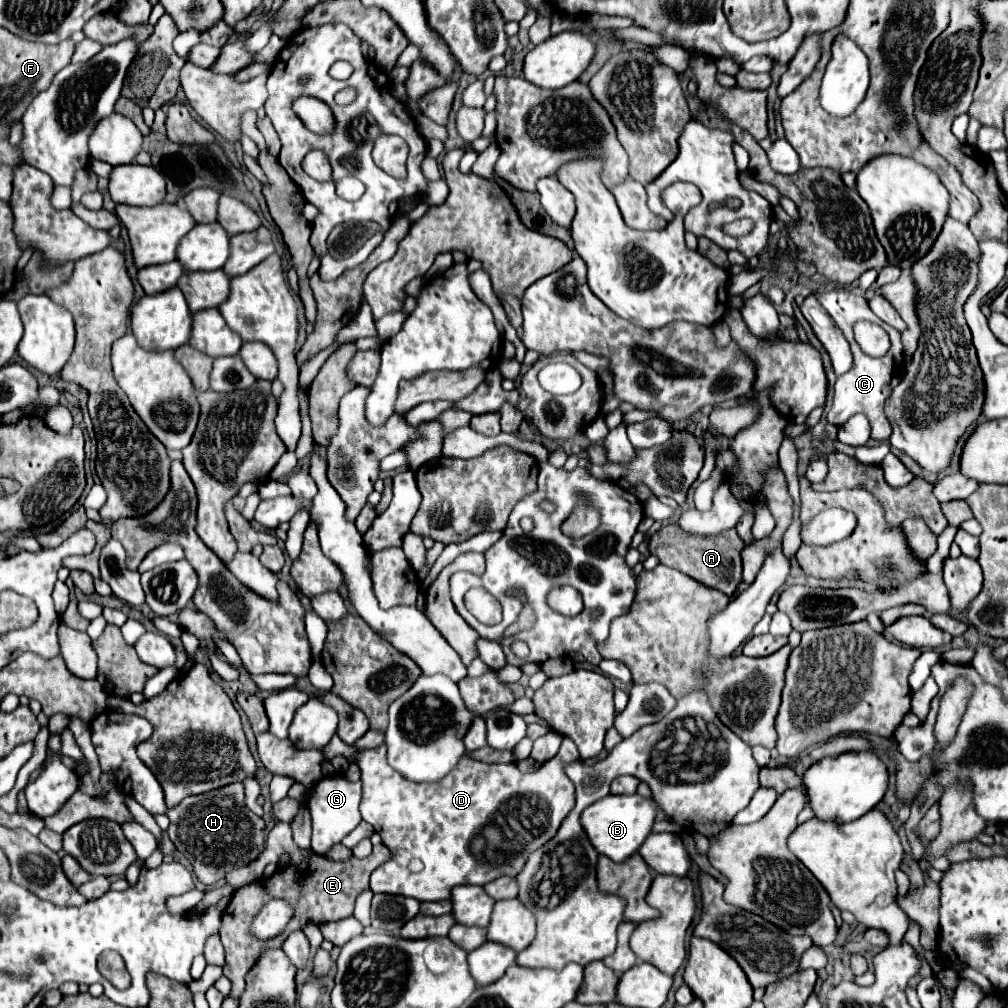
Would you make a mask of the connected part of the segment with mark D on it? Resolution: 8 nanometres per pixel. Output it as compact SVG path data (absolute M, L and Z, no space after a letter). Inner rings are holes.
M338 735L330 739L330 743L322 749L322 755L326 761L342 755L350 763L356 763L360 767L360 781L362 781L362 803L360 813L362 819L368 821L374 831L380 833L382 843L392 851L392 859L388 863L382 863L370 879L370 889L374 893L392 893L392 895L404 895L414 897L418 901L438 901L438 899L450 899L450 891L454 885L486 885L502 875L516 877L526 861L528 855L536 849L540 849L544 843L548 843L566 815L574 807L574 785L564 775L564 765L568 761L578 761L578 751L574 743L563 737L558 753L546 761L538 771L534 773L520 773L514 763L502 763L502 765L488 765L474 759L460 759L456 767L440 781L436 783L412 783L404 779L396 769L388 767L384 745L376 749L356 749L354 745L346 745L340 741ZM516 797L534 797L538 803L542 803L542 835L534 835L532 831L524 829L518 819L512 819L512 801Z

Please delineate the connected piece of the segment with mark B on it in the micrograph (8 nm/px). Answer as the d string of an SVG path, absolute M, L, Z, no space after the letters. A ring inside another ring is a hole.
M608 795L586 807L580 815L580 823L584 827L584 833L588 835L590 843L600 855L610 857L612 861L626 861L630 855L638 851L638 847L644 843L644 839L652 833L656 817L656 805L650 799L644 799L640 795Z

